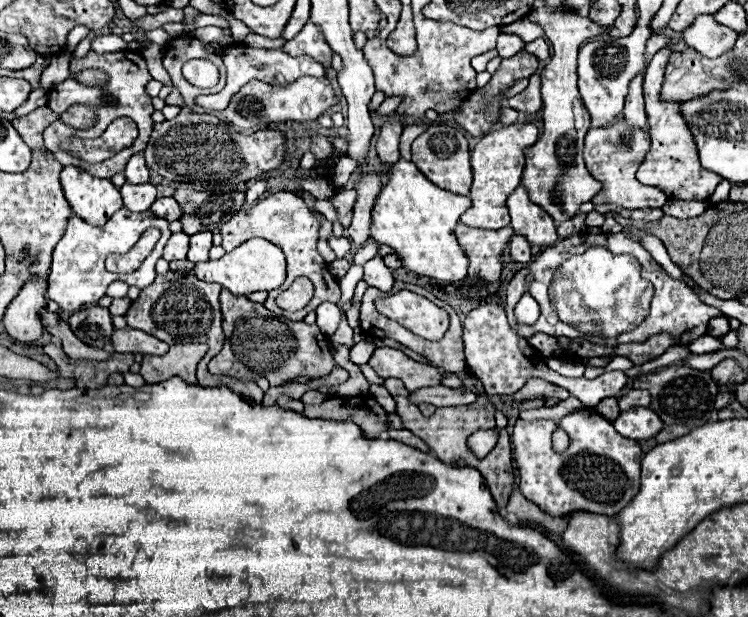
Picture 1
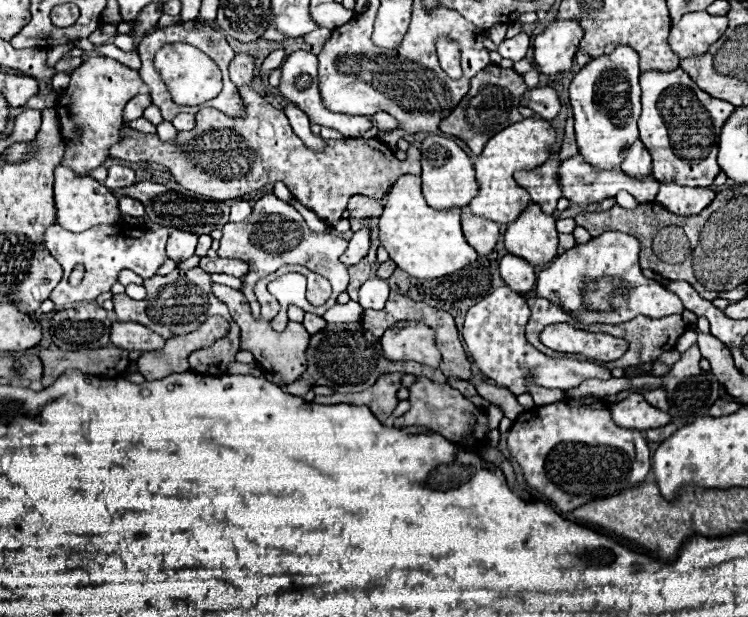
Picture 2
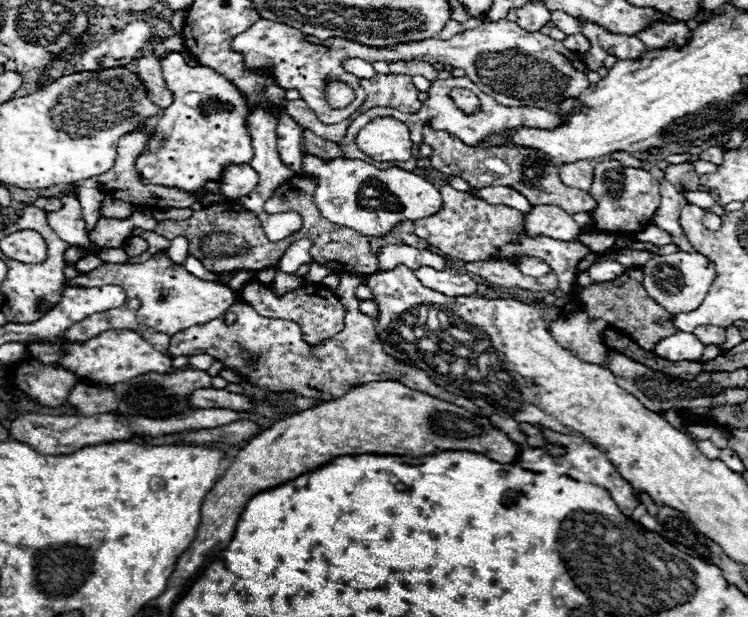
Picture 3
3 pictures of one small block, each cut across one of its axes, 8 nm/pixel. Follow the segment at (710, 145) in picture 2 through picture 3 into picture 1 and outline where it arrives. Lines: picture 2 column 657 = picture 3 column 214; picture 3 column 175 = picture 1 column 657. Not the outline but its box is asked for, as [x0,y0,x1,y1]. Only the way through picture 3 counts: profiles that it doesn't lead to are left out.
[638,46,722,200]

